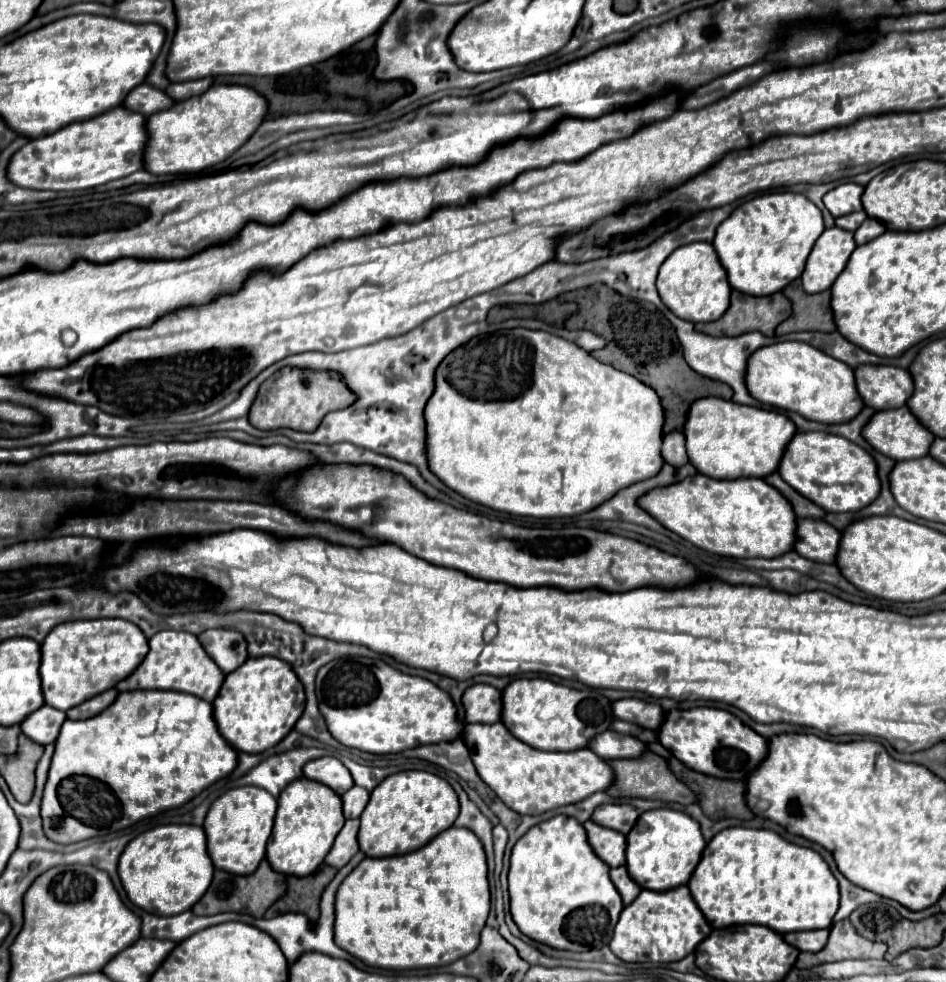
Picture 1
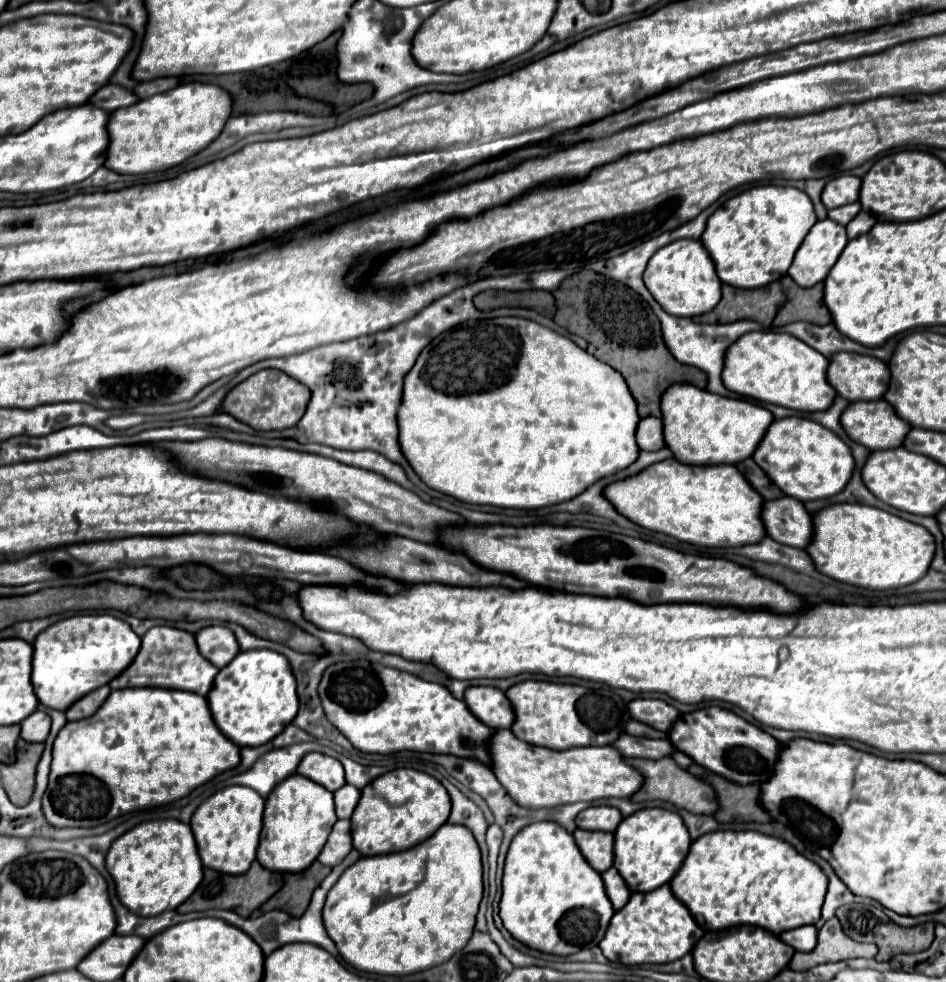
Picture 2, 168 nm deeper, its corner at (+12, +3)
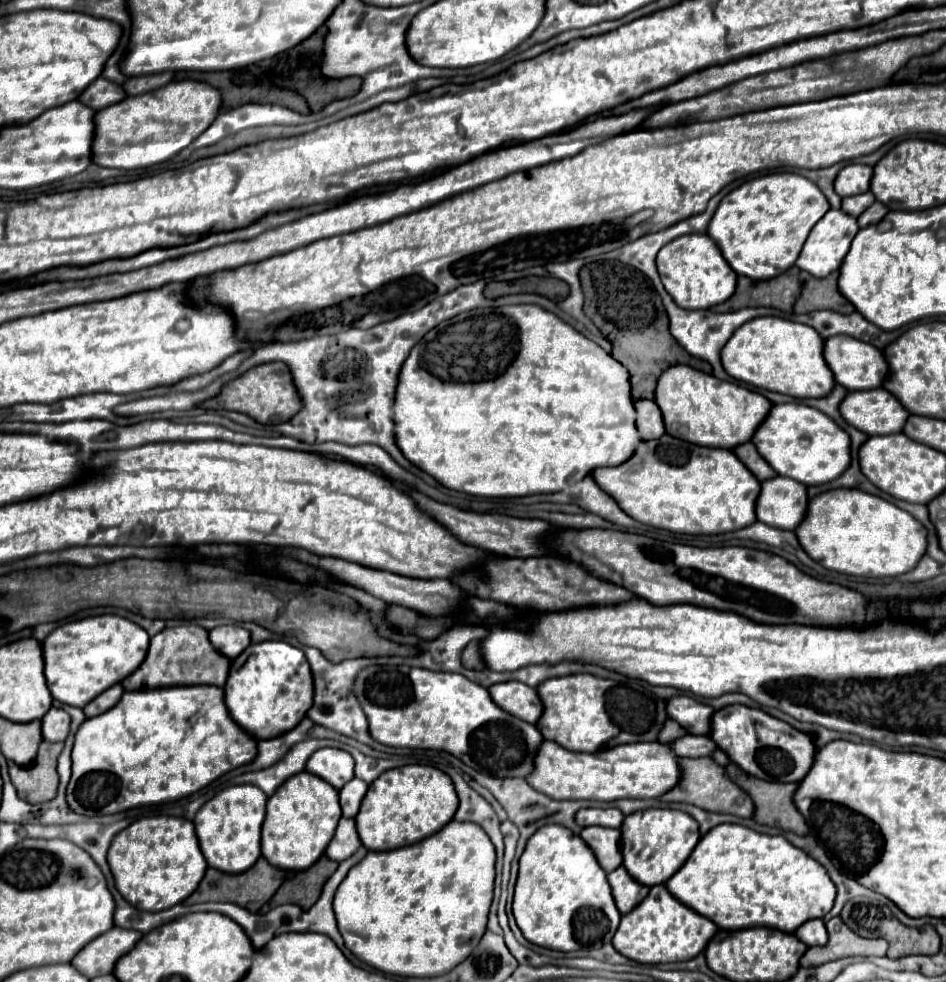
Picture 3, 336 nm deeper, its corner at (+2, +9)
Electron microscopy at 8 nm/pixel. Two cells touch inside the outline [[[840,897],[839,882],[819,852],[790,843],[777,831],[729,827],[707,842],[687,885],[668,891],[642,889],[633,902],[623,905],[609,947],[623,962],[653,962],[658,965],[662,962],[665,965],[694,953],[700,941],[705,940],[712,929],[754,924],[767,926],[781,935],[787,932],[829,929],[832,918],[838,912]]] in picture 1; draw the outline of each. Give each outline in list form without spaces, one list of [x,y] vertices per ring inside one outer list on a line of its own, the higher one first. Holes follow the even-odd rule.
[[[742,826],[726,828],[707,842],[701,860],[687,882],[692,899],[713,929],[733,925],[762,925],[778,932],[829,929],[840,902],[839,882],[822,855],[786,841],[777,831]]]
[[[688,885],[668,891],[642,889],[633,902],[623,905],[609,947],[623,962],[653,962],[658,965],[662,962],[665,965],[694,953],[700,941],[705,940],[712,929],[692,899]]]

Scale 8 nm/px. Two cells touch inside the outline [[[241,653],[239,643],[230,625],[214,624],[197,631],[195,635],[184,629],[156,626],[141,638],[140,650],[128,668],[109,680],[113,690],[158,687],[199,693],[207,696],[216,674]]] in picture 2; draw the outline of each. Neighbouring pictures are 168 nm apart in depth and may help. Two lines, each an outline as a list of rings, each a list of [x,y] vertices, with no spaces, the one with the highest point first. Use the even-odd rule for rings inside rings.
[[[214,624],[195,633],[196,644],[201,655],[218,670],[229,665],[241,653],[239,643],[230,625]]]
[[[156,626],[141,638],[140,650],[128,668],[109,680],[113,690],[158,687],[199,693],[207,696],[219,670],[201,655],[195,635],[184,629]]]

